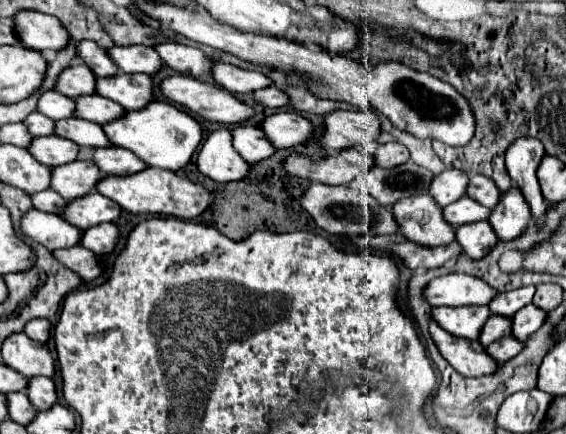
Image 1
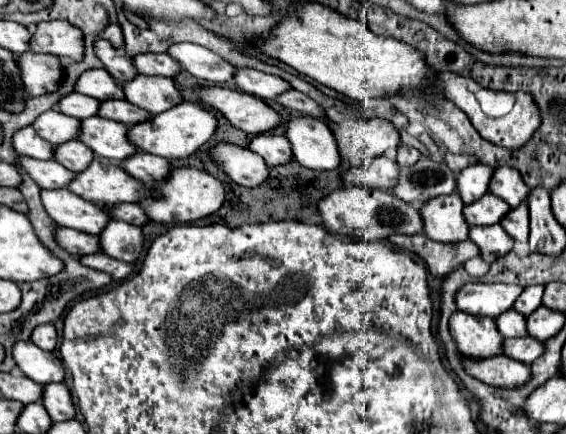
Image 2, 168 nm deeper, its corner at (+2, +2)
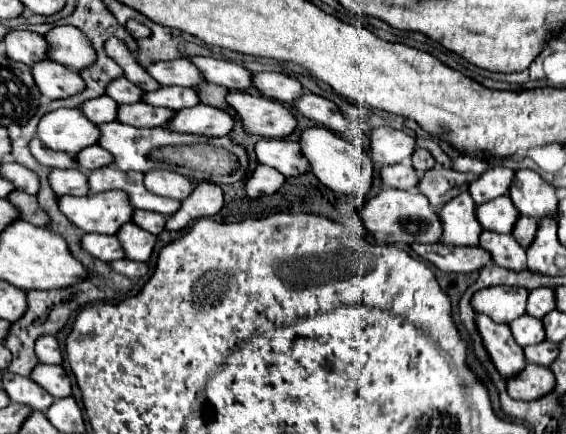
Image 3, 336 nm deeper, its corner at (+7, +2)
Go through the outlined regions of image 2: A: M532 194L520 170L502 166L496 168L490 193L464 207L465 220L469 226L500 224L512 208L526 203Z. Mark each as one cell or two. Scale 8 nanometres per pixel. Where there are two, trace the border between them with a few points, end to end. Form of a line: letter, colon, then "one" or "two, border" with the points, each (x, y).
A: two, border (490, 191), (492, 194), (502, 198), (511, 208)

